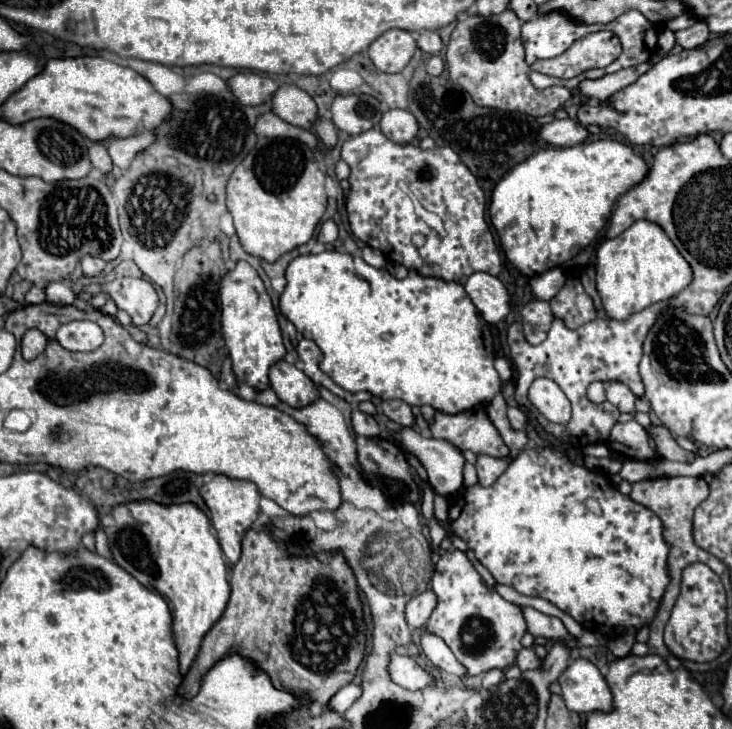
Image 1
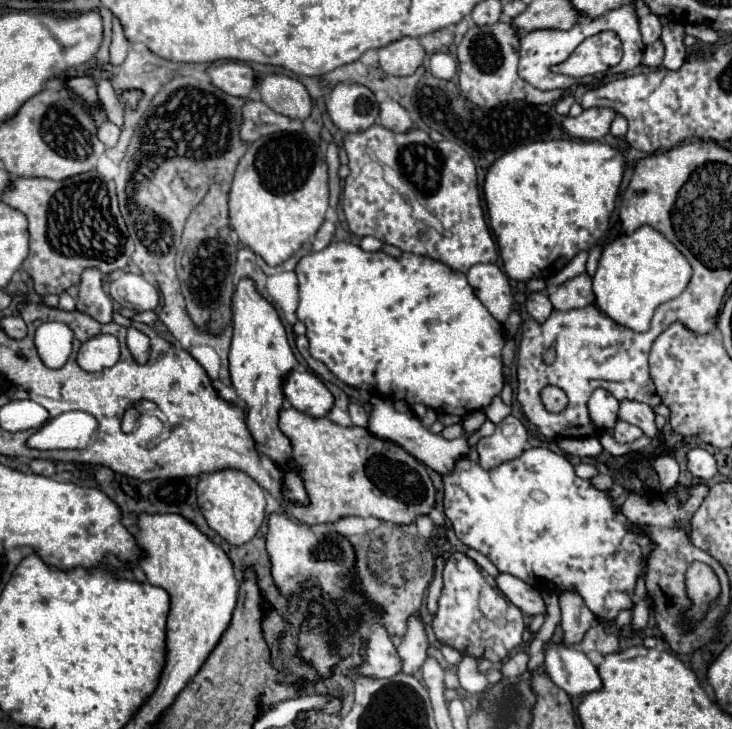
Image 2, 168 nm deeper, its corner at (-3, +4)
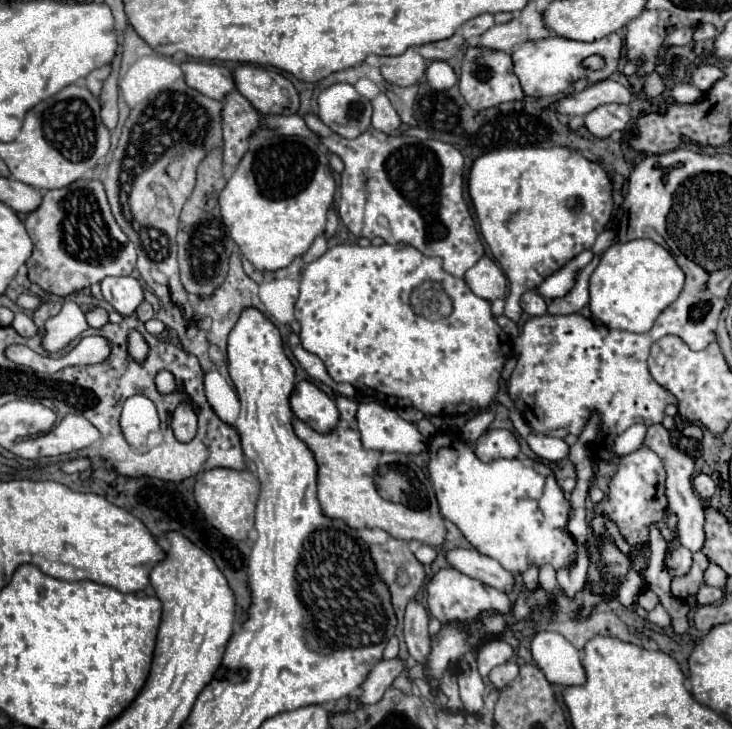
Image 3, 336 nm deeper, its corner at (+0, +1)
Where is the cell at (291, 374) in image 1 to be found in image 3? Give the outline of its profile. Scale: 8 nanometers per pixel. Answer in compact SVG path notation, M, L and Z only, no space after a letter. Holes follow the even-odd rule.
M310 381L296 385L290 405L294 415L318 433L330 433L340 421L336 403Z

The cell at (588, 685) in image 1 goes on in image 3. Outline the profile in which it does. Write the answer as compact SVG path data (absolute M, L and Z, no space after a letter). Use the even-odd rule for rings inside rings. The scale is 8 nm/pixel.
M552 631L536 633L530 651L532 659L536 661L536 665L542 669L542 673L550 683L558 683L564 687L586 683L580 653L560 633Z

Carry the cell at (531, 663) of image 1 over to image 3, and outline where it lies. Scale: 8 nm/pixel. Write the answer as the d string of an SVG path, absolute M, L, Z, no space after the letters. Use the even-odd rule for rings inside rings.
M508 661L504 665L498 665L490 671L490 683L494 685L494 689L502 689L504 685L508 685L514 677L518 675L518 665L514 661Z

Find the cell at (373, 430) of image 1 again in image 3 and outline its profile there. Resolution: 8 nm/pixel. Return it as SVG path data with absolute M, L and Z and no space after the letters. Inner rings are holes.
M338 395L334 401L336 401L336 407L340 411L340 417L346 419L346 421L354 421L358 403L354 399L348 399L348 397L342 397L342 395Z

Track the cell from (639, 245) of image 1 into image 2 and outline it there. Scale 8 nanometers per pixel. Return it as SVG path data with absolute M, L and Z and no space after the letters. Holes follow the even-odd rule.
M641 226L633 234L619 236L605 246L593 276L595 302L603 314L617 324L635 332L645 332L655 308L677 298L691 280L691 266L687 258L661 232L651 226Z

